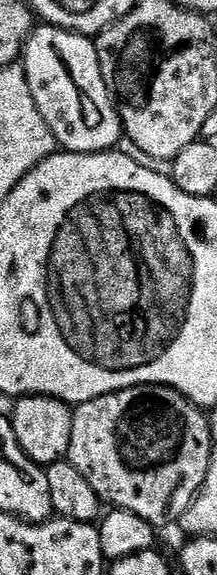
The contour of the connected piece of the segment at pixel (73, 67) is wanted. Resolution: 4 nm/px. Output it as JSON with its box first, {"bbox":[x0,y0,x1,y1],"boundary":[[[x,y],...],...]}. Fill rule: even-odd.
{"bbox":[23,25,122,154],"boundary":[[[38,25],[25,42],[23,69],[31,100],[35,100],[39,116],[43,116],[62,151],[71,154],[104,154],[112,151],[117,141],[122,141],[121,117],[117,115],[117,107],[103,80],[97,43],[92,37],[77,34],[74,30],[63,30],[59,26]]]}

